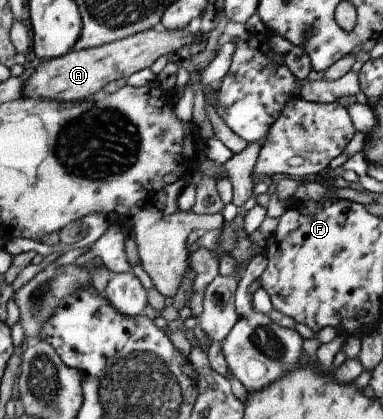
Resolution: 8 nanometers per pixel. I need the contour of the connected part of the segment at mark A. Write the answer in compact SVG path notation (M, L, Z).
M153 29L127 36L126 38L84 50L69 50L59 57L41 61L31 71L24 83L23 98L39 98L57 101L79 101L101 90L114 79L127 79L131 73L149 67L157 57L173 53L196 41L195 33L181 30Z

